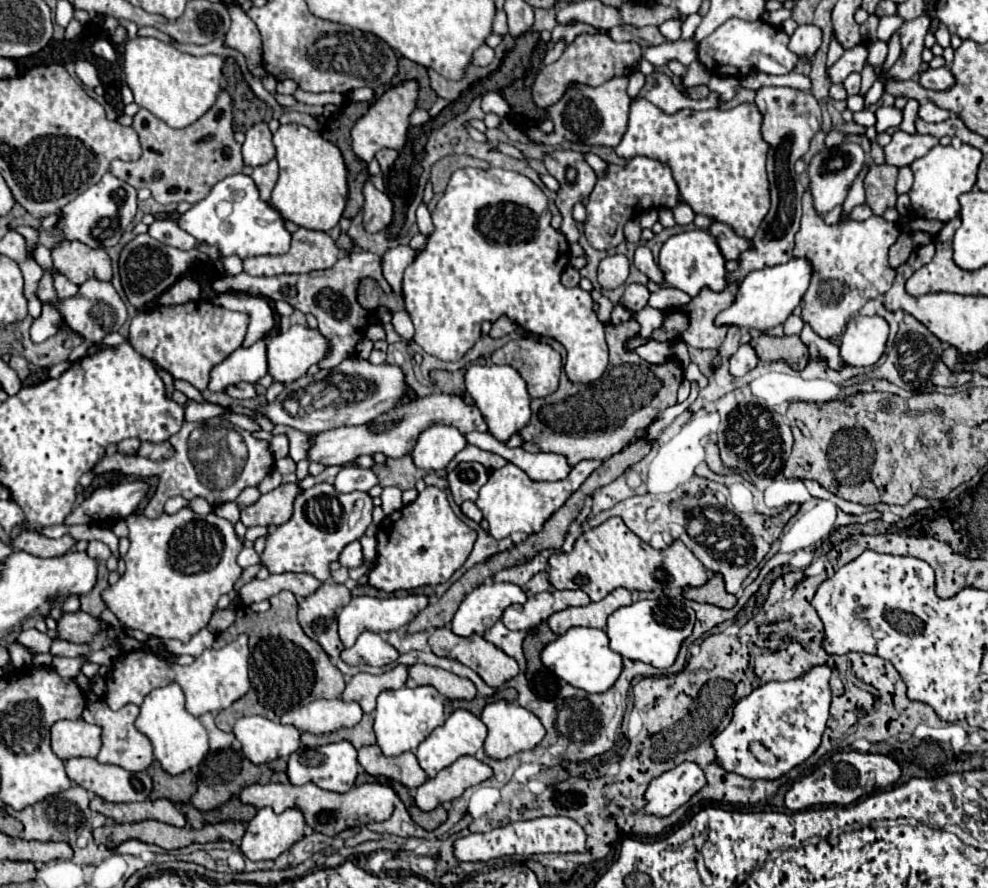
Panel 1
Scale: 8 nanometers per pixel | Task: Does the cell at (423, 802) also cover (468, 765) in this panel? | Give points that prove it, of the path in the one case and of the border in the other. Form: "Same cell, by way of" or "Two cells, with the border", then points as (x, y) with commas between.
Same cell, by way of (449, 780)

